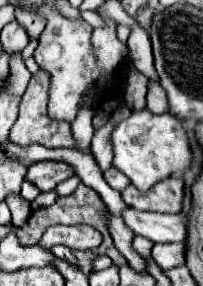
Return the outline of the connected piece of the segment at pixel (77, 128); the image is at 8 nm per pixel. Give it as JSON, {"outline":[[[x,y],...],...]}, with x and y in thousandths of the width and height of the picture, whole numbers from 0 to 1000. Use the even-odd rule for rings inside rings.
{"outline":[[[424,371],[384,406],[394,413],[374,413],[365,434],[355,434],[355,469],[365,469],[365,490],[374,490],[374,524],[443,531],[443,490],[463,476],[453,371]]]}

